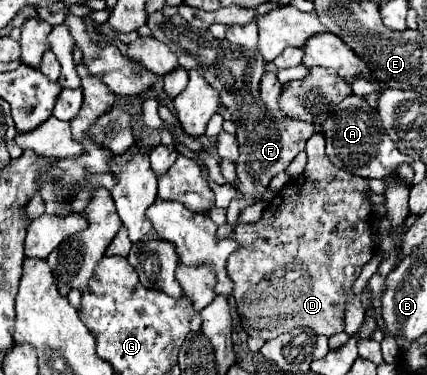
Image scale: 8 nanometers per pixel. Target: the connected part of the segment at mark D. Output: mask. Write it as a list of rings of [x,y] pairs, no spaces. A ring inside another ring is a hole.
[[[318,133],[308,139],[306,153],[306,169],[272,197],[260,221],[252,225],[238,225],[234,232],[234,239],[240,241],[240,249],[236,249],[236,253],[228,259],[228,275],[234,281],[234,299],[246,333],[262,337],[264,341],[296,327],[308,327],[324,337],[342,333],[344,305],[354,295],[352,285],[362,267],[378,251],[376,241],[372,241],[372,225],[368,225],[368,221],[376,217],[370,209],[372,203],[366,197],[366,191],[370,189],[368,181],[332,165],[324,153],[324,137]],[[256,241],[266,241],[268,249],[258,251]],[[284,245],[294,245],[294,249],[286,251]]]

